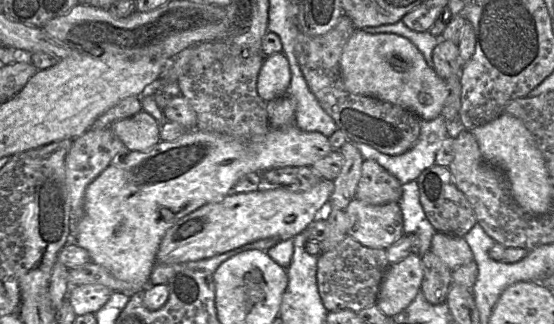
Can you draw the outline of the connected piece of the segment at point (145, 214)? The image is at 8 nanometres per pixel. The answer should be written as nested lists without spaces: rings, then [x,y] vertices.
[[[295,124],[270,129],[263,136],[241,140],[217,132],[191,129],[175,141],[161,140],[148,151],[130,151],[124,159],[108,166],[85,191],[84,214],[71,242],[88,251],[91,262],[106,268],[117,279],[137,285],[151,285],[150,276],[156,255],[167,230],[182,217],[205,204],[222,201],[234,185],[248,173],[262,173],[280,167],[311,167],[333,151],[329,137],[305,132]]]

